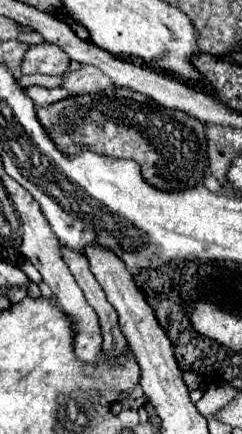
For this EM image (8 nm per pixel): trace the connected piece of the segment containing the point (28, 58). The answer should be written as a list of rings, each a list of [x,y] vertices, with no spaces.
[[[42,43],[42,45],[28,47],[20,63],[20,69],[24,75],[30,75],[30,73],[62,75],[68,71],[68,63],[70,63],[70,57],[64,51],[60,51],[60,47],[52,43]]]

